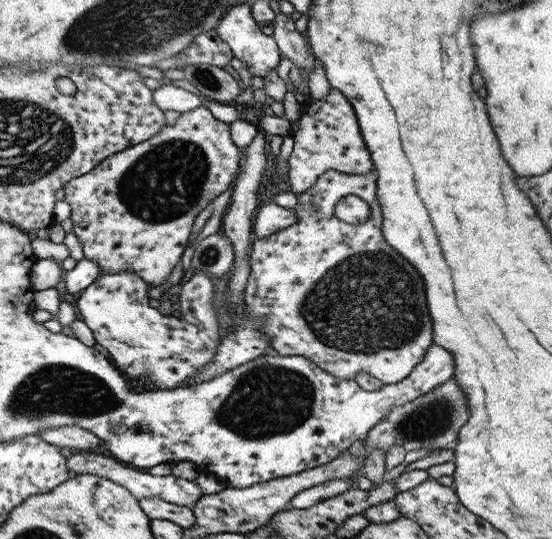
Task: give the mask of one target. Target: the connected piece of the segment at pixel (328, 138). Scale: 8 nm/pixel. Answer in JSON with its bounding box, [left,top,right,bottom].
[284,88,372,194]

